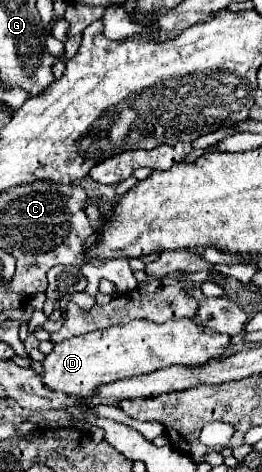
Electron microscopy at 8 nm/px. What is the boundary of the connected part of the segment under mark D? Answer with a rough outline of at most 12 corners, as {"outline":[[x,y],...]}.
{"outline":[[191,318],[135,320],[55,344],[43,384],[99,386],[223,356]]}

